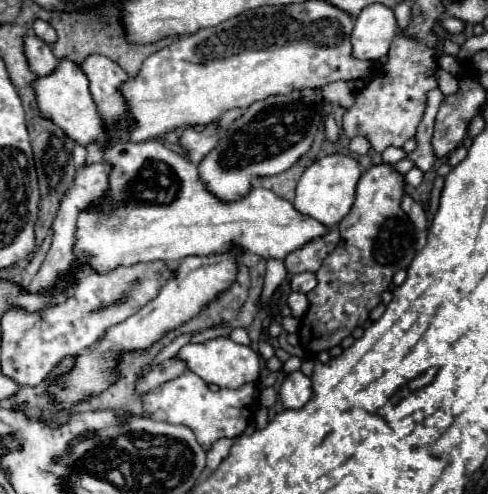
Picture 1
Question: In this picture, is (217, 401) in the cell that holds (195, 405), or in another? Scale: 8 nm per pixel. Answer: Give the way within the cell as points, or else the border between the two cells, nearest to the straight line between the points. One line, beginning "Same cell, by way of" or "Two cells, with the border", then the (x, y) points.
Same cell, by way of (206, 405)

